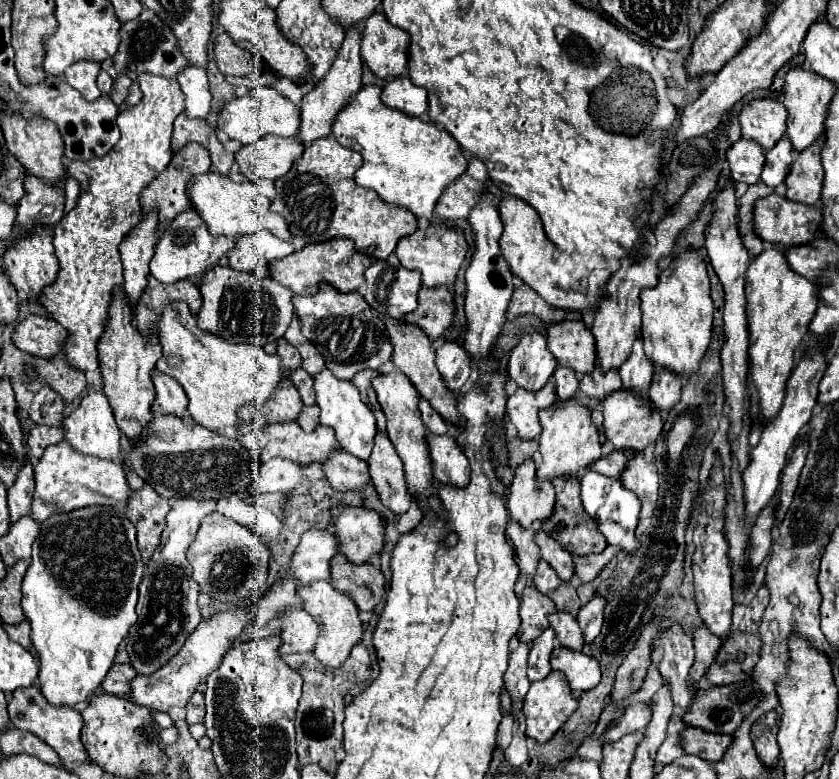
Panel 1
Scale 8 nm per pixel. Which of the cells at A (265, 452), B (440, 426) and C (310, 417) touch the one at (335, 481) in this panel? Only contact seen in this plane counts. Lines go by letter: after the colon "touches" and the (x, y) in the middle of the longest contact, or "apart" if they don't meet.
A: touches (330, 455)
B: apart
C: apart

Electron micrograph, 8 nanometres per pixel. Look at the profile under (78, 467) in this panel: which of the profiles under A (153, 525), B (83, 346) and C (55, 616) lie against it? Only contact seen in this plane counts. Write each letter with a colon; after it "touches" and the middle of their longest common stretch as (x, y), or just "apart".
A: touches (128, 499)
B: apart
C: touches (84, 507)

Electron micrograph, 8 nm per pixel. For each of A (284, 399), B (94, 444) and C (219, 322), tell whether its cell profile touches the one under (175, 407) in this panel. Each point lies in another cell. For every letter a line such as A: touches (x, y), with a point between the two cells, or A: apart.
A: apart
B: apart
C: apart

